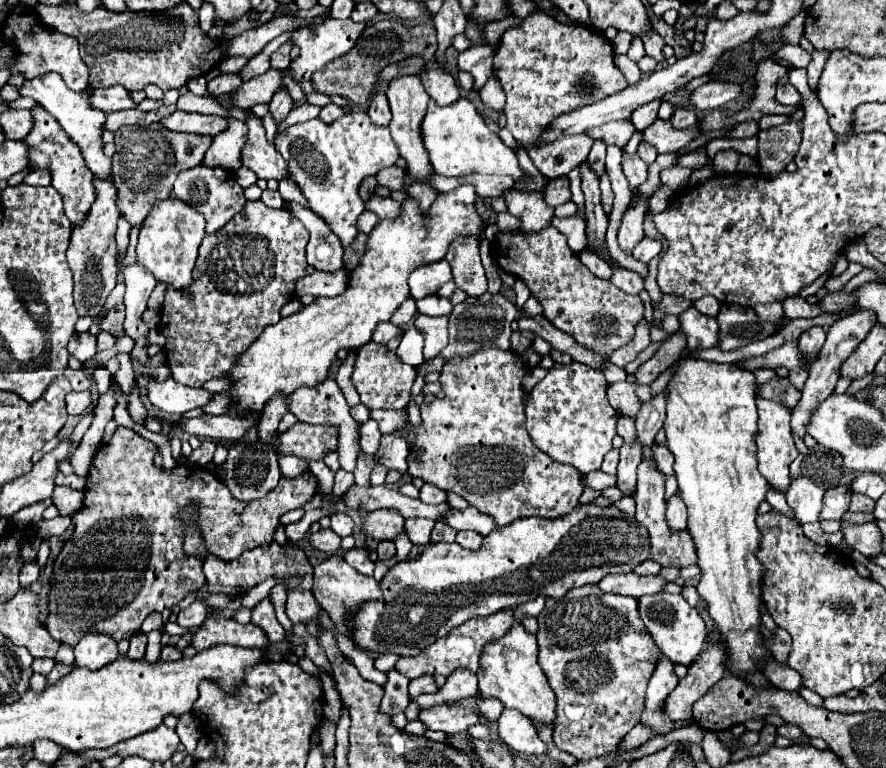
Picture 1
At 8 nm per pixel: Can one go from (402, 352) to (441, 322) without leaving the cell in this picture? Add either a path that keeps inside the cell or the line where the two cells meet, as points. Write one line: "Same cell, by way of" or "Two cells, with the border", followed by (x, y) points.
Two cells, with the border (412, 325), (418, 328), (419, 332), (421, 332), (421, 334), (425, 338), (425, 347), (423, 348), (424, 361)

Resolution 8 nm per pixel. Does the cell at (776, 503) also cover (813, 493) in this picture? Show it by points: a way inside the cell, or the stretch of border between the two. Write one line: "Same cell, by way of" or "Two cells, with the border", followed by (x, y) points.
Two cells, with the border (784, 493), (786, 498), (785, 504), (788, 505), (789, 508), (791, 508), (796, 520)

